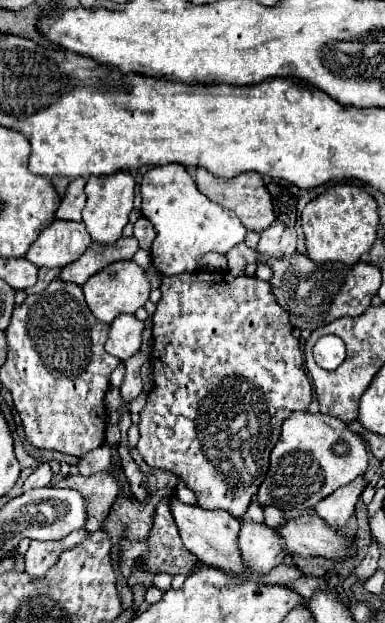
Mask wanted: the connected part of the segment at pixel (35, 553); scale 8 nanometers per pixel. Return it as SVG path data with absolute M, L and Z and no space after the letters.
M86 528L78 530L78 532L72 532L70 536L62 538L60 542L58 540L52 540L52 542L40 542L40 540L32 540L30 542L30 548L24 556L26 560L26 572L30 576L36 576L36 578L42 578L48 574L48 570L56 564L56 560L60 558L60 554L68 548L74 548L76 544L82 544L84 536L88 536L90 532Z

